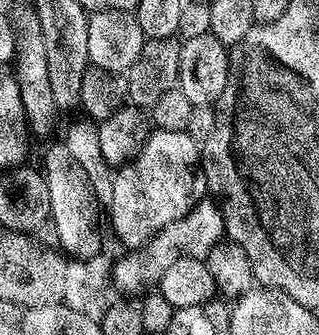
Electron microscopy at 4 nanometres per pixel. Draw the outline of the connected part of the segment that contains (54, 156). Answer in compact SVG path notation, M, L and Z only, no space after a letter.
M58 142L47 146L40 168L46 177L50 219L56 222L61 251L75 260L92 258L101 251L102 245L102 238L98 234L100 206L96 202L96 194L92 194L92 186L88 186L88 178L84 175L80 162L76 162L76 158L68 154L66 143Z

